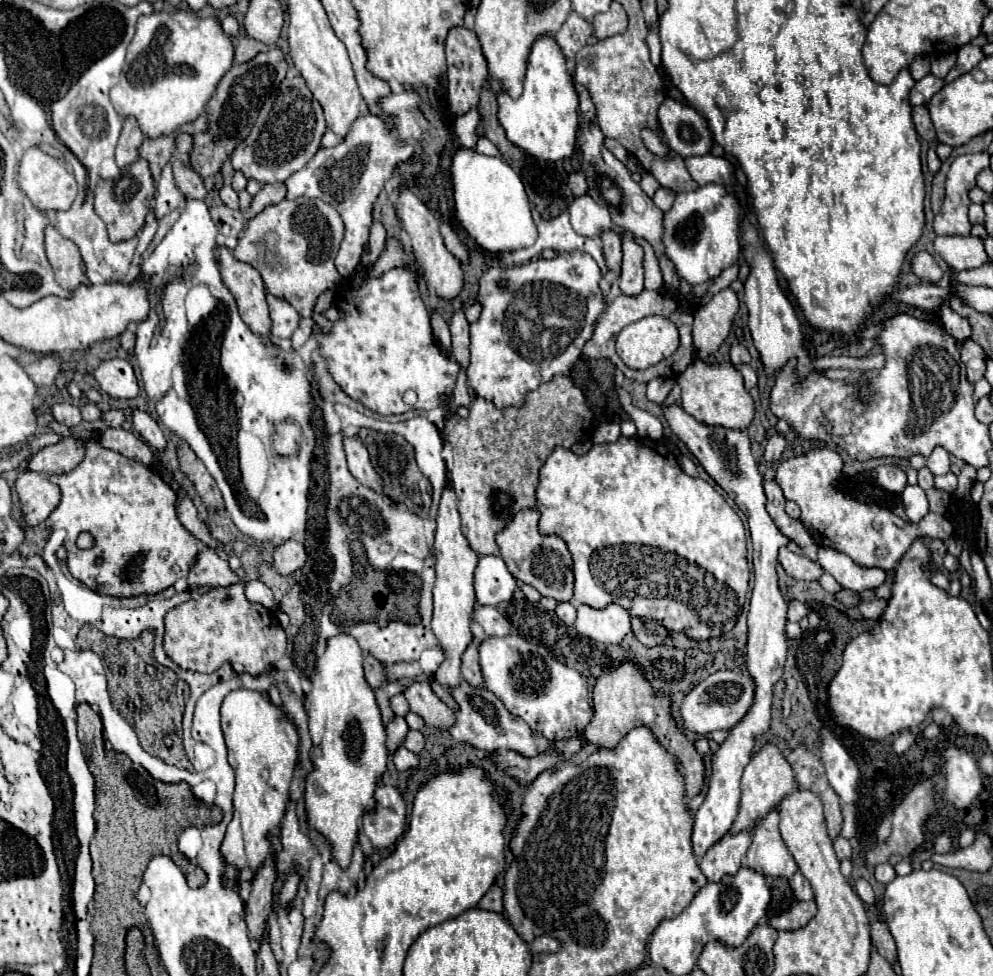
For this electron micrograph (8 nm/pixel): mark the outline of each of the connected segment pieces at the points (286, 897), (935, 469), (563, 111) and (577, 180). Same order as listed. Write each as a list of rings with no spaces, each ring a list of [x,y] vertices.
[[[290,875],[286,879],[286,883],[278,889],[278,899],[284,903],[284,905],[290,905],[290,901],[294,899],[296,895],[296,889],[298,889],[298,875]]]
[[[936,447],[936,451],[932,451],[932,455],[928,457],[926,467],[934,475],[946,475],[950,471],[950,455],[942,447]]]
[[[540,37],[528,57],[528,71],[524,79],[524,93],[512,99],[498,93],[498,119],[506,137],[528,155],[542,161],[560,161],[572,155],[578,127],[578,95],[574,91],[572,75],[566,69],[566,59],[552,37]]]
[[[572,173],[568,177],[568,185],[570,185],[570,191],[574,193],[574,197],[580,197],[580,195],[584,195],[588,191],[588,183],[586,183],[582,173]]]

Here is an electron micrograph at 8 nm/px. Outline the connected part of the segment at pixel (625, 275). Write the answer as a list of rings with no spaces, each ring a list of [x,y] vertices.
[[[626,233],[622,241],[622,251],[624,251],[624,261],[620,273],[620,291],[624,295],[636,297],[644,291],[644,267],[642,267],[644,253],[640,251],[640,245],[634,241],[632,233]]]

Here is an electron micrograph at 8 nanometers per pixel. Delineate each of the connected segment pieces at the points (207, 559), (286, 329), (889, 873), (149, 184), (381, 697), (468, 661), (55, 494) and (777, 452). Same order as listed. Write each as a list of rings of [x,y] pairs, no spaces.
[[[202,547],[198,551],[186,579],[190,587],[230,587],[240,581],[228,567],[228,561],[210,547]]]
[[[266,295],[268,301],[268,309],[270,309],[270,319],[272,319],[272,327],[270,327],[270,335],[274,339],[290,339],[300,315],[294,311],[294,307],[290,303],[284,303],[284,299],[276,299],[274,295]]]
[[[882,863],[882,865],[876,865],[876,869],[874,869],[874,875],[876,875],[876,881],[878,883],[890,883],[894,877],[896,877],[896,873],[894,873],[894,867],[890,865],[890,863]]]
[[[138,159],[132,165],[122,167],[118,179],[108,179],[108,181],[98,183],[98,187],[94,191],[94,195],[96,195],[94,211],[108,225],[108,235],[114,243],[132,239],[140,231],[140,227],[144,225],[144,219],[150,211],[148,199],[154,199],[154,193],[156,193],[154,179],[152,179],[148,161],[144,161],[144,159]]]
[[[388,681],[388,683],[384,683],[380,689],[376,689],[376,701],[378,701],[378,705],[380,705],[384,723],[388,723],[388,721],[394,717],[388,699],[390,699],[392,695],[396,695],[396,693],[404,693],[404,691],[406,691],[406,687],[404,687],[402,683],[398,683],[398,681]]]
[[[472,639],[472,643],[468,645],[468,649],[466,649],[464,655],[462,655],[462,677],[464,677],[472,687],[482,689],[482,687],[484,687],[484,679],[482,679],[482,671],[480,671],[476,647],[480,647],[480,639]]]
[[[20,473],[16,479],[16,493],[28,527],[40,525],[60,503],[60,489],[50,483],[44,473]]]
[[[774,433],[774,435],[768,439],[768,443],[766,443],[764,455],[758,457],[758,463],[776,463],[776,461],[780,459],[784,447],[786,447],[786,441],[784,441],[778,433]]]

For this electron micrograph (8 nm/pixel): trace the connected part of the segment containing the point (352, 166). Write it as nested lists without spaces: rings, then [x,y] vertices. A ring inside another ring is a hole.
[[[414,89],[388,95],[382,107],[384,111],[396,115],[396,135],[388,135],[388,131],[384,131],[384,123],[380,123],[376,115],[362,115],[360,119],[356,119],[352,131],[346,139],[342,139],[340,145],[332,149],[318,149],[318,153],[308,161],[302,171],[290,175],[284,181],[286,199],[318,197],[340,213],[345,232],[340,251],[336,255],[336,269],[342,277],[348,277],[360,263],[360,255],[364,251],[364,243],[368,241],[372,225],[372,205],[384,189],[386,181],[394,175],[396,163],[400,163],[400,159],[408,159],[408,155],[412,155],[412,147],[422,145],[424,129],[420,129],[414,113],[420,109],[420,103],[422,99]]]

